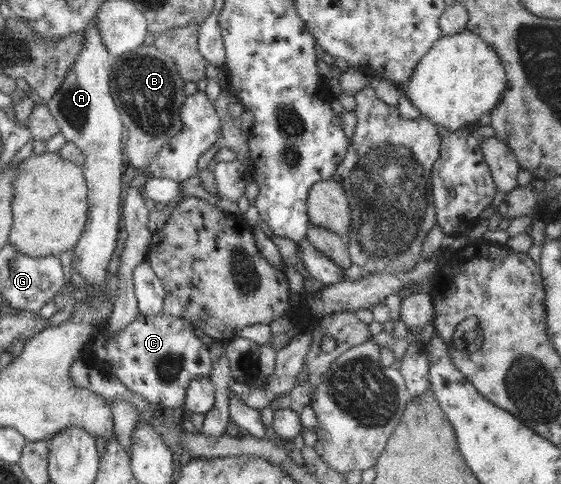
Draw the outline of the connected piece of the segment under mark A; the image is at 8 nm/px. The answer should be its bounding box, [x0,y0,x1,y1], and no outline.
[45,28,125,290]

